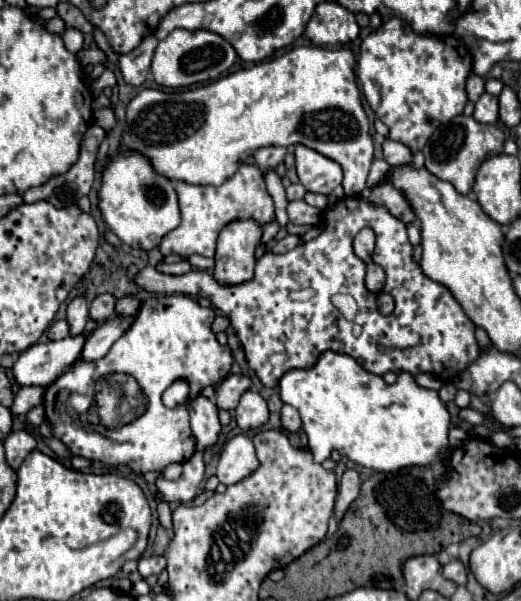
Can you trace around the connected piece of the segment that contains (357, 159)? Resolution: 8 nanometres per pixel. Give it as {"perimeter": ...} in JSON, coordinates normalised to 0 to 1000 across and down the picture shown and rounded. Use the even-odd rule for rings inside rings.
{"perimeter":[[[566,77],[532,97],[497,103],[478,116],[455,116],[374,150],[321,156],[282,146],[244,176],[244,210],[232,243],[278,256],[294,280],[321,296],[420,309],[440,300],[459,273],[466,273],[489,250],[505,243],[582,240],[643,266],[658,280],[662,323],[689,326],[693,316],[704,313],[720,246],[681,130],[681,103],[681,90],[670,80],[631,83],[616,77]]]}

